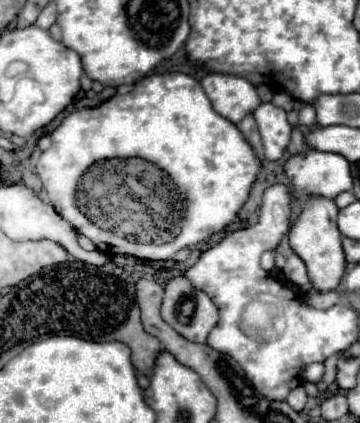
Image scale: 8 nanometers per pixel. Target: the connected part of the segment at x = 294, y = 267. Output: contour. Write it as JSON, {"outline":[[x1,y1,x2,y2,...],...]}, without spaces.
{"outline":[[291,254,291,256,287,258,287,266,283,268,283,272,285,272,285,276,287,276,293,284,297,284,297,286,303,286,303,284,309,282,305,262,303,262,297,254]]}

